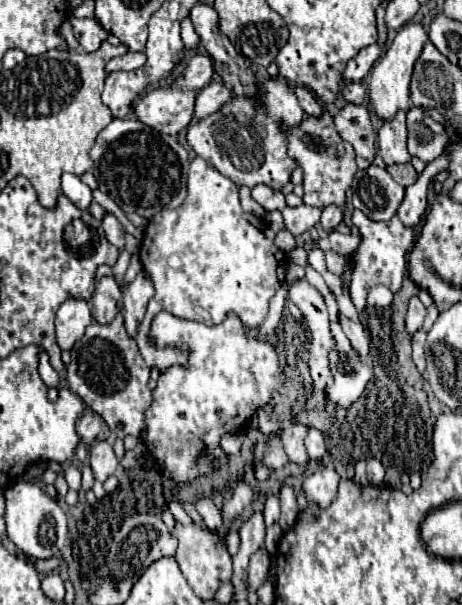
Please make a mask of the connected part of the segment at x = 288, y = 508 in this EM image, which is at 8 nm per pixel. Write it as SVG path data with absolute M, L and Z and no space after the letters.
M284 483L281 496L281 517L279 519L279 524L282 526L282 530L288 530L294 526L296 522L296 514L298 514L298 506L296 499L296 492L290 484Z

